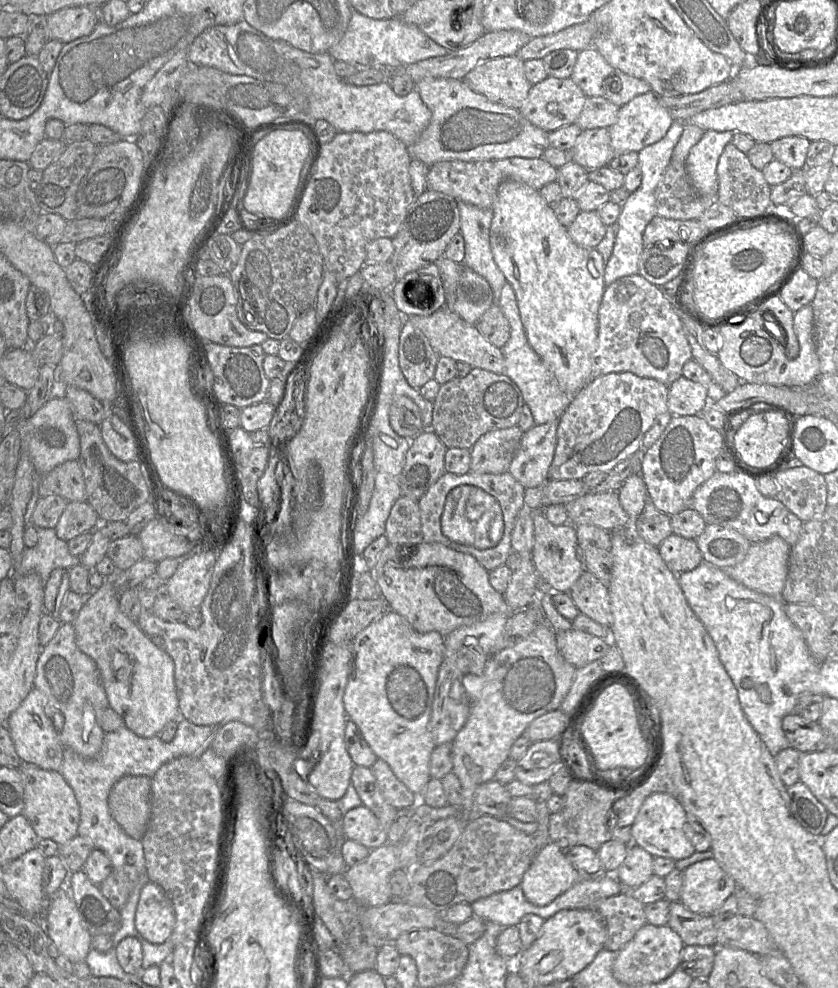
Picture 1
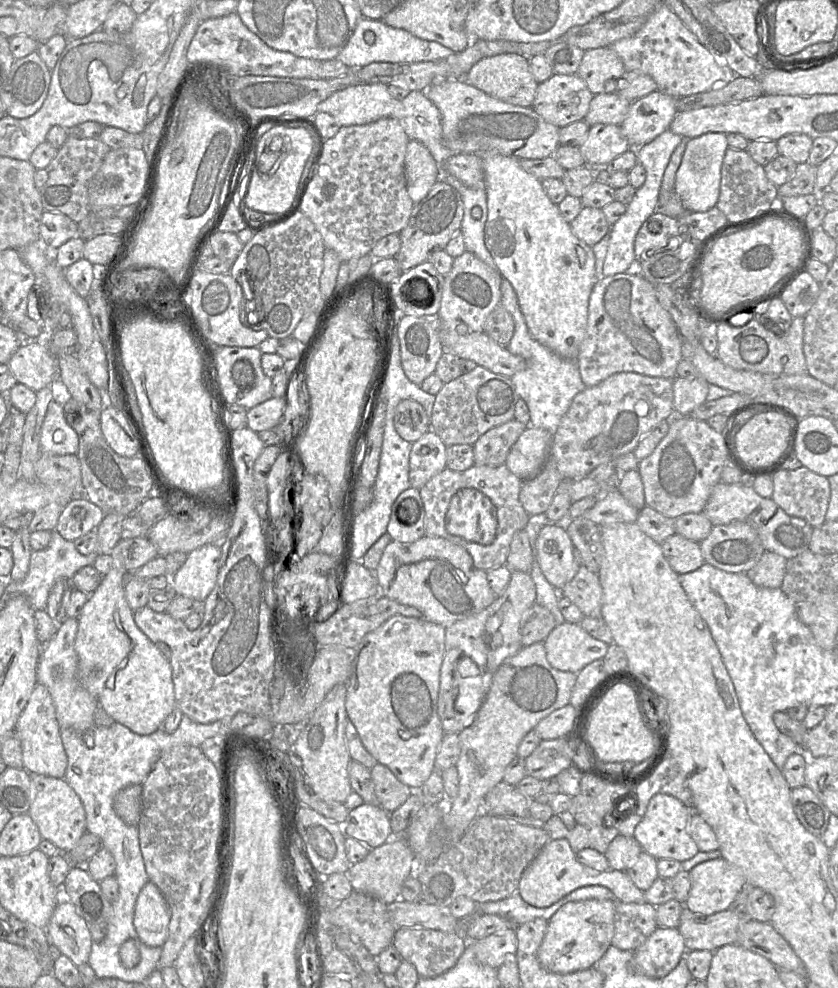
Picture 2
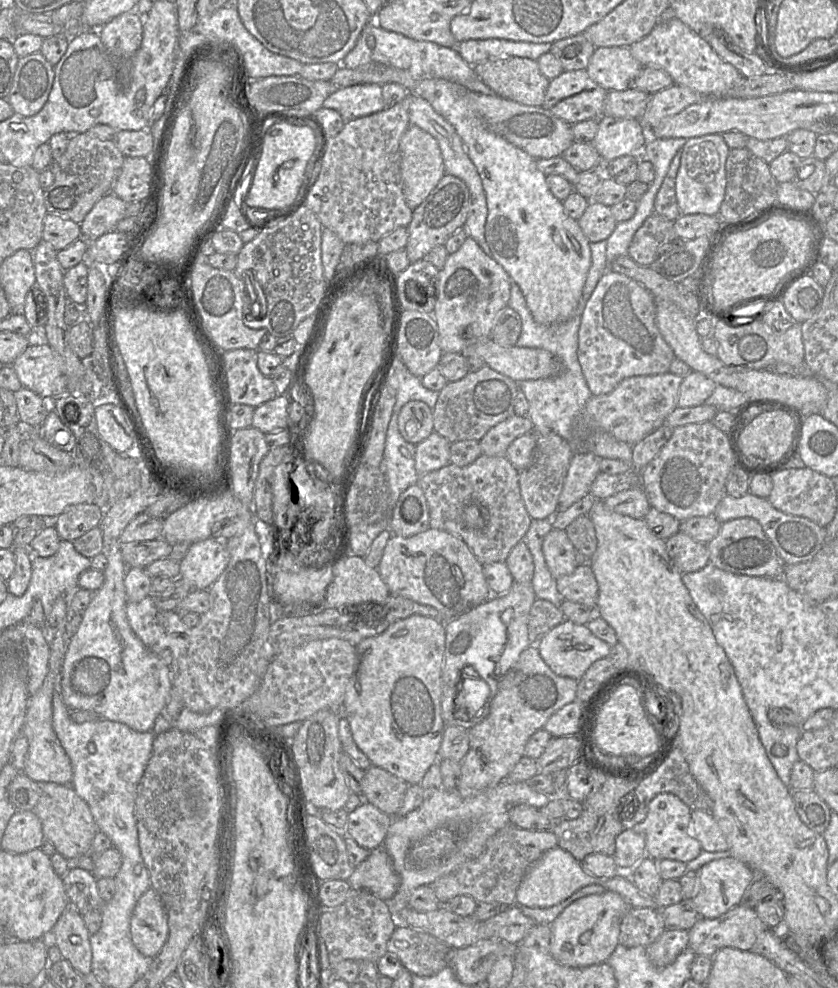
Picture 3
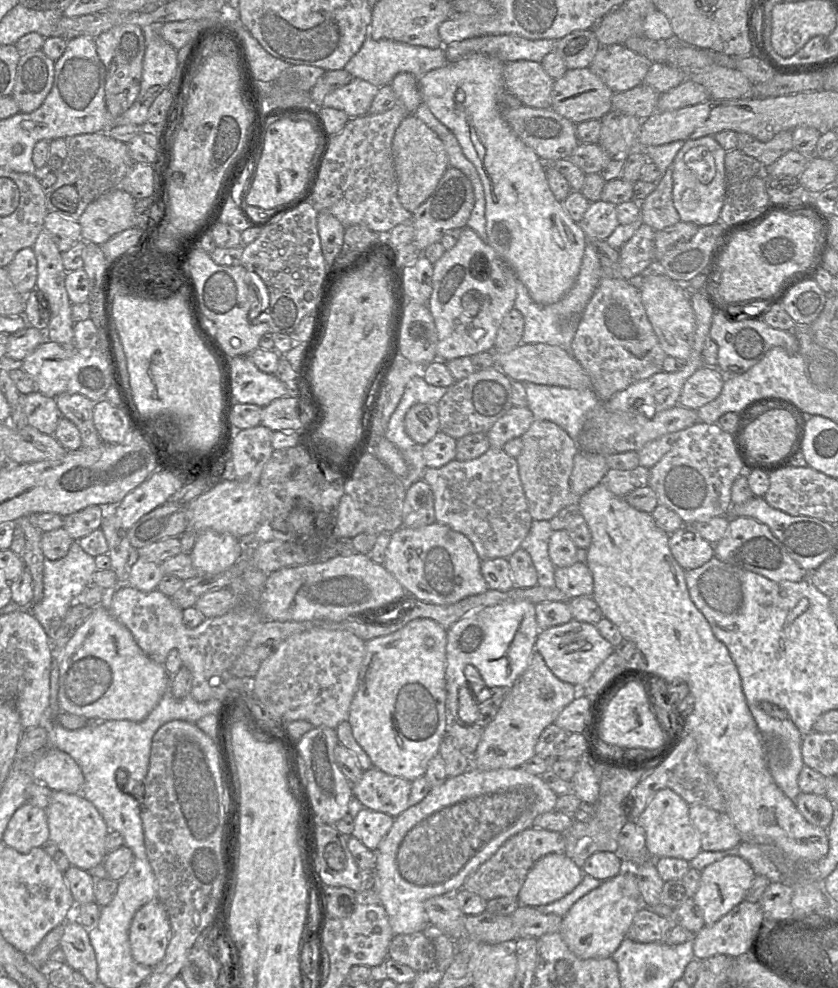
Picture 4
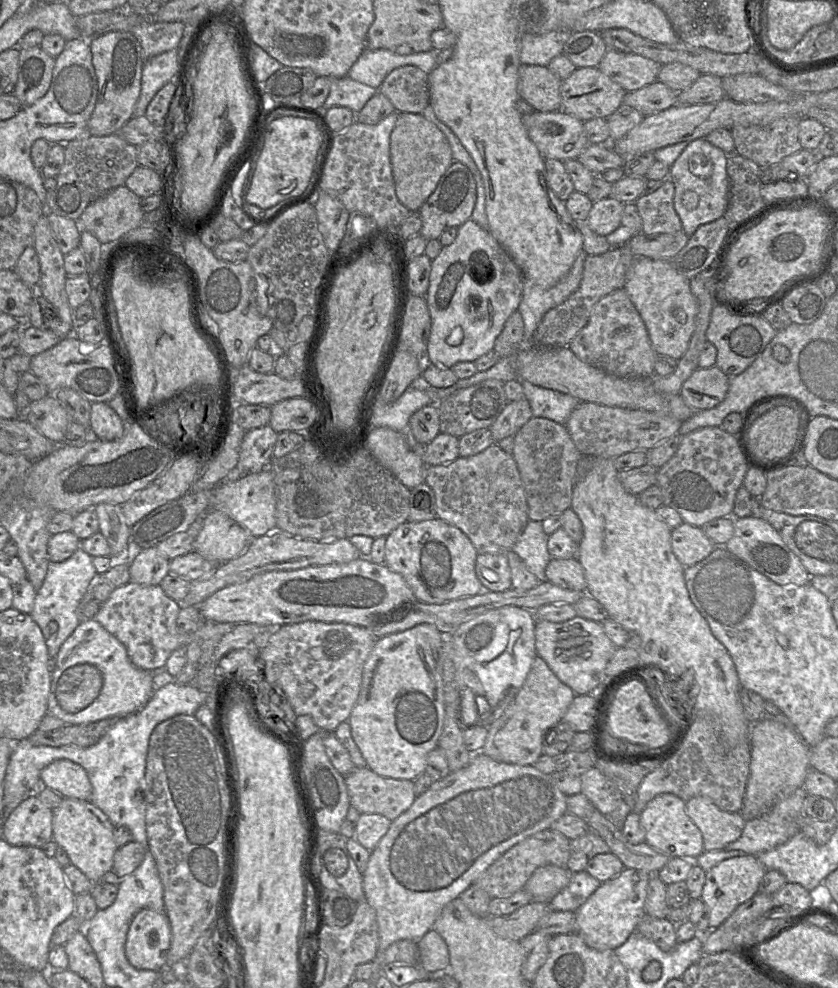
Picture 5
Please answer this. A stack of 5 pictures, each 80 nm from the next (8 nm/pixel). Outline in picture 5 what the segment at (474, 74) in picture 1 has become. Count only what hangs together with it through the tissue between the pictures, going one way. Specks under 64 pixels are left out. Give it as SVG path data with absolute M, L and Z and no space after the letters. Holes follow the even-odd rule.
M521 64L518 71L519 97L536 111L561 111L561 82L548 67Z

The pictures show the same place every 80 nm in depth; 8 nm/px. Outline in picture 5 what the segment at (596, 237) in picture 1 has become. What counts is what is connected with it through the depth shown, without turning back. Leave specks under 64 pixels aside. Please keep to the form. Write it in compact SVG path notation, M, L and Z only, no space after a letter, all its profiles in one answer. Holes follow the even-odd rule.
M612 198L593 203L586 224L601 236L607 236L621 226L623 203Z

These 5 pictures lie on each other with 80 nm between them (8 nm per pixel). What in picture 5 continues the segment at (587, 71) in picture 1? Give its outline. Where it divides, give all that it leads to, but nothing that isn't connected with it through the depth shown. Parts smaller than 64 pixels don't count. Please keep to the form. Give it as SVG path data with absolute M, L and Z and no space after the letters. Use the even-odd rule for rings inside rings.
M608 49L597 67L625 91L633 92L655 82L662 65L641 55Z

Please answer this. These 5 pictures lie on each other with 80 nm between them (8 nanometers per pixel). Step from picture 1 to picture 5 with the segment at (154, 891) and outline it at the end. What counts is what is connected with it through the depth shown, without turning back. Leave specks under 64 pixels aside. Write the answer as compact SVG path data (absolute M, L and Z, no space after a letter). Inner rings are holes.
M143 908L130 922L125 954L134 968L159 971L166 963L170 943L171 927L166 913Z

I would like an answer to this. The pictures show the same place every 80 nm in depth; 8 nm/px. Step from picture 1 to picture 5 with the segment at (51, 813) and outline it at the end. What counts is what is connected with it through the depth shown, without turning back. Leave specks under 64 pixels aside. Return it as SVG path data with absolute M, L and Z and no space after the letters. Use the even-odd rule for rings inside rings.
M64 798L52 809L52 839L67 853L70 863L82 871L93 882L113 868L114 855L118 847L114 841L114 824L91 800Z

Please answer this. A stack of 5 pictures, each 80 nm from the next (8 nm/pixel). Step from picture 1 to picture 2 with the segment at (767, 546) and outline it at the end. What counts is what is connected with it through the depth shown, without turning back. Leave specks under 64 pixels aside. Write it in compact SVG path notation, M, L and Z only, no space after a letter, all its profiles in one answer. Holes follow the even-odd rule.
M765 551L761 558L758 560L756 565L748 570L747 572L733 572L733 573L746 573L746 575L749 577L749 579L757 586L765 587L765 588L780 588L783 582L783 578L785 575L785 569L786 569L786 562L787 559L779 554Z

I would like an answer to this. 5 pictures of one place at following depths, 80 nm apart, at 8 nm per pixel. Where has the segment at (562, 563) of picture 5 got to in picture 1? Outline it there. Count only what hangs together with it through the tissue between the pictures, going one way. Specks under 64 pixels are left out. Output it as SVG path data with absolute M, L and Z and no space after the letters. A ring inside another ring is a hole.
M584 571L569 591L579 612L604 627L613 624L608 588L592 573Z

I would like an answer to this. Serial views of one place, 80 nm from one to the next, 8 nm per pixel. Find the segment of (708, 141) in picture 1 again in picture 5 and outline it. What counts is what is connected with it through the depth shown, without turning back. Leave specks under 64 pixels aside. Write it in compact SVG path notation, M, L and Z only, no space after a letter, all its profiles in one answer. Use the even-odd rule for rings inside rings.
M705 138L688 143L670 167L674 185L674 209L684 232L690 237L699 226L724 216L728 205L728 155Z

